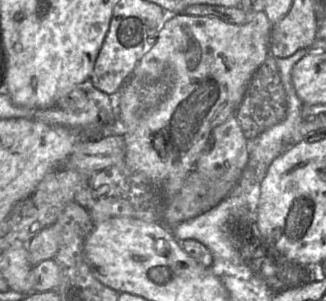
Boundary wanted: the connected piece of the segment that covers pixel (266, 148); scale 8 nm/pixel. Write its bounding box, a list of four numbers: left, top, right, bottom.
[174,48,309,264]

